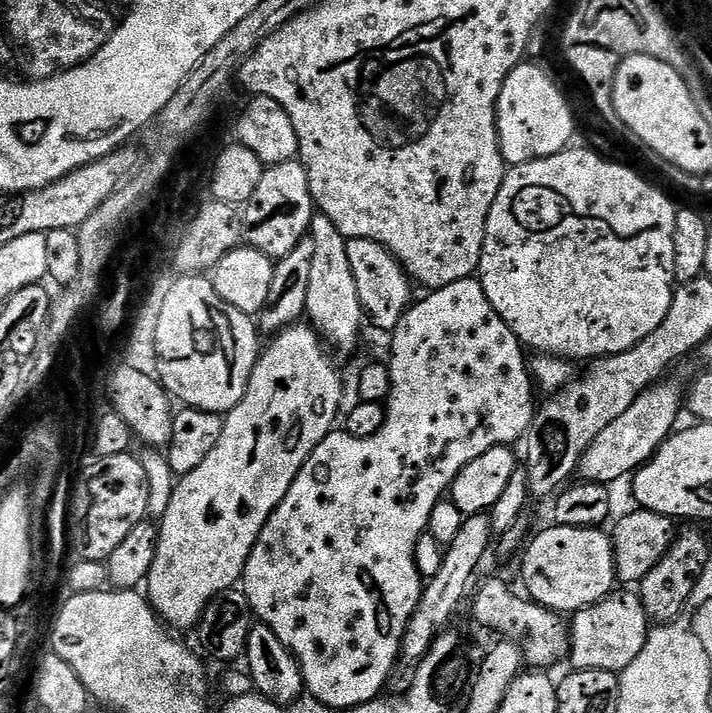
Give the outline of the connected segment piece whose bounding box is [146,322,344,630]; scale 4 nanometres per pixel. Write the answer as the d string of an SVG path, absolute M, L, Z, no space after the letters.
M301 322L292 325L291 328L285 328L273 340L276 341L269 348L267 345L261 351L260 359L256 361L256 369L252 371L252 377L246 386L246 394L242 398L242 402L238 402L238 406L231 408L224 416L222 434L218 434L218 442L214 442L214 450L210 450L210 454L206 454L205 460L195 470L190 470L190 474L179 477L177 486L170 498L170 506L166 506L166 514L159 517L156 553L146 581L146 595L148 603L152 605L157 616L168 625L169 629L195 629L203 620L204 612L207 610L210 601L218 594L235 589L241 583L246 562L258 542L258 534L262 534L262 526L266 526L270 514L274 514L274 510L280 505L282 498L286 498L294 478L298 478L298 474L310 458L310 454L328 437L328 433L333 431L335 424L332 423L335 422L336 415L338 415L337 420L341 415L340 403L344 400L344 380L340 377L340 372L336 369L331 354L327 352L329 349L326 347L320 333L307 323Z

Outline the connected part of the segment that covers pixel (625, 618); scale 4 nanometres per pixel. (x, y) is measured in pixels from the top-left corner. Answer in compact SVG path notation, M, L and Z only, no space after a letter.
M613 590L605 600L583 608L570 620L570 664L573 669L585 672L621 673L642 654L642 646L646 646L650 621L642 606L639 595L632 590Z

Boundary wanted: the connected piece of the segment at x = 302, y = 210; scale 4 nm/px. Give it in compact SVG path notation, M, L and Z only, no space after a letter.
M299 159L281 164L269 164L264 169L258 188L243 205L244 240L247 247L266 254L273 262L281 260L302 238L309 235L314 215L310 182Z

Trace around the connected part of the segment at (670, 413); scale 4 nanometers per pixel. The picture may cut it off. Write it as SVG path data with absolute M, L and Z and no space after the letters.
M667 380L653 384L638 398L634 398L634 406L629 406L616 421L606 426L606 430L602 430L602 434L598 434L598 438L594 438L594 442L590 442L590 446L586 446L586 454L582 454L578 469L581 481L612 486L615 485L615 480L620 480L623 476L631 477L636 469L642 467L667 442L669 436L677 431L679 424L676 423L680 420L680 408L682 412L686 404L686 388L676 380Z

